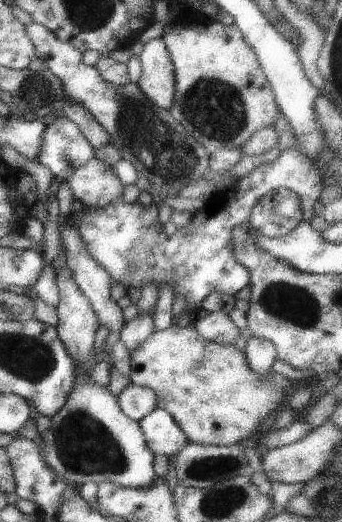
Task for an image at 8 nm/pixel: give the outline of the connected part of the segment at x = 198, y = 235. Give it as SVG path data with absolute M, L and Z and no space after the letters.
M290 147L274 161L261 164L249 174L239 178L233 187L217 192L205 208L197 214L192 214L191 221L183 227L177 227L177 231L172 235L164 232L161 219L158 217L157 206L154 203L144 206L138 201L126 203L121 199L103 209L85 208L71 214L69 219L76 226L90 257L106 269L111 276L112 283L119 283L128 291L142 288L146 282L153 283L159 290L160 287L167 285L174 291L175 297L181 296L185 299L187 303L185 313L192 316L210 293L219 292L235 296L241 288L249 285L248 269L237 262L234 256L232 233L239 225L239 220L249 215L249 211L262 195L279 188L287 188L293 190L300 197L300 201L305 201L305 205L315 205L320 200L319 195L325 185L326 181L322 179L319 167L297 148Z

